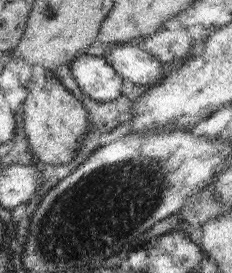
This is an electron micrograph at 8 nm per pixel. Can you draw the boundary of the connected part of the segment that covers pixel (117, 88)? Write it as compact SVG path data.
M78 56L69 64L69 70L88 100L114 101L123 96L129 86L101 56Z

